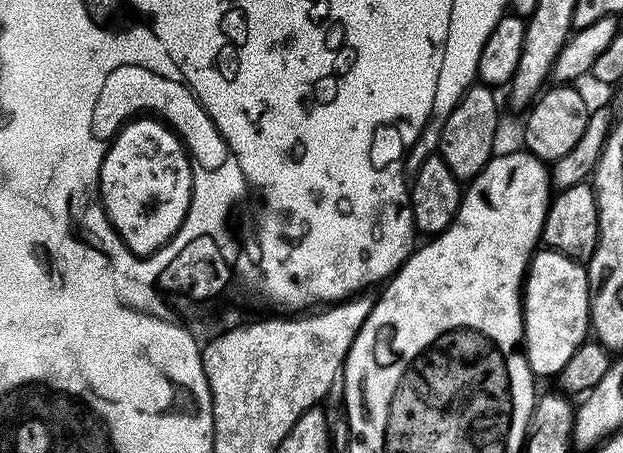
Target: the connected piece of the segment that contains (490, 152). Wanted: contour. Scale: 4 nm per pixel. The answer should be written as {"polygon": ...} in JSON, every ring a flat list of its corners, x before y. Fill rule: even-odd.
{"polygon":[[472,85,467,88,464,95,458,96,454,101,455,108,446,112,445,129,441,129,437,153,449,165,455,178,460,181,470,181,479,176,481,169,485,169,487,162,496,154,495,134,499,131,499,103,495,100,496,92,486,85]]}

